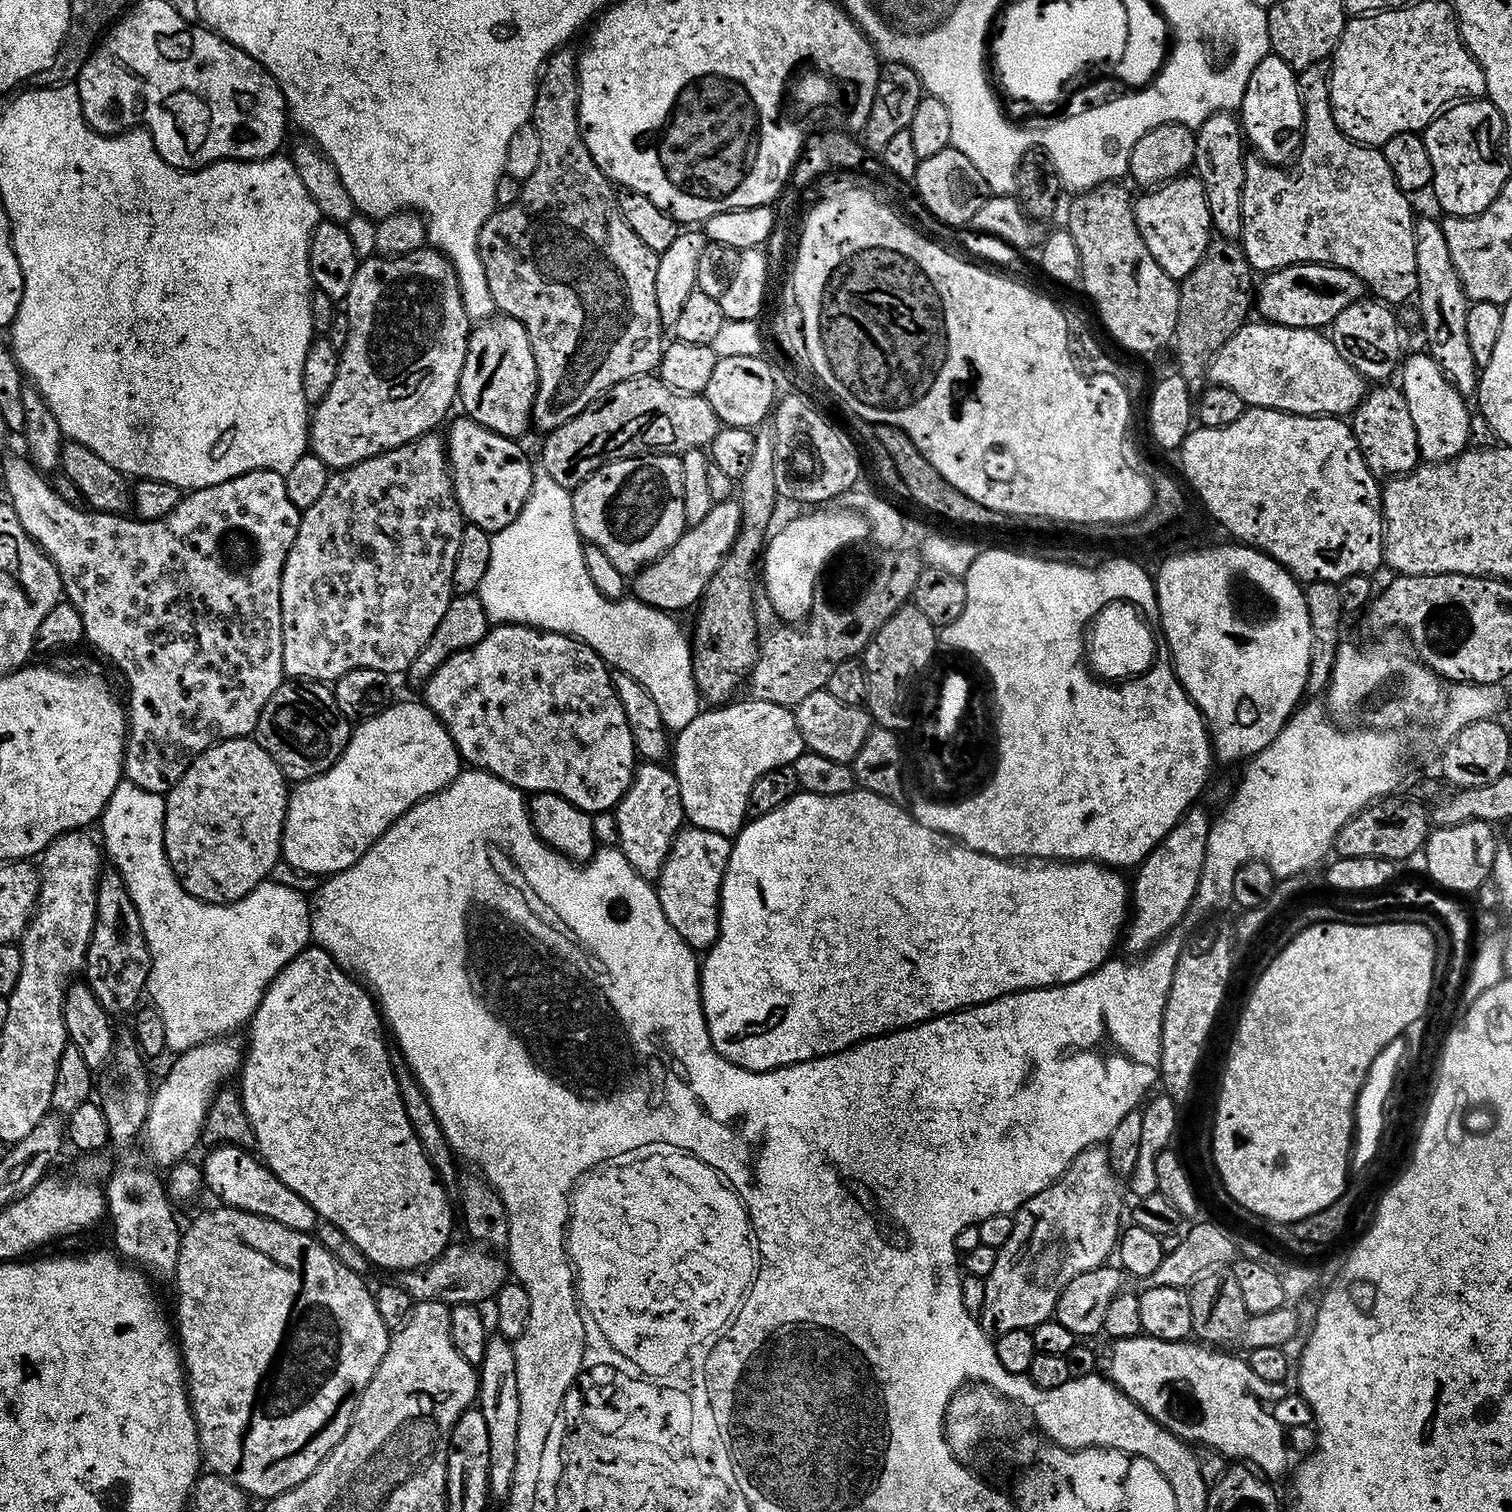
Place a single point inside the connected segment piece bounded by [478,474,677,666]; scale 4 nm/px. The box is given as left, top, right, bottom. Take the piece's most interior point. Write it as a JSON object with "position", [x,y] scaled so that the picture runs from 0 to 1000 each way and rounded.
{"position":[355,381]}

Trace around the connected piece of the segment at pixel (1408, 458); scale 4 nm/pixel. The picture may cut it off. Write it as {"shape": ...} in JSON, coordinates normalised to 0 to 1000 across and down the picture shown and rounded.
{"shape":[[[913,255],[911,258],[905,259],[904,263],[899,267],[899,269],[897,271],[896,273],[896,285],[897,286],[897,292],[899,294],[899,297],[902,298],[902,304],[904,304],[905,310],[907,310],[908,313],[913,313],[913,312],[919,312],[919,315],[923,316],[927,313],[931,313],[936,312],[938,308],[940,306],[940,302],[939,300],[939,296],[938,295],[938,284],[935,284],[935,276],[933,276],[933,269],[930,266],[928,259],[925,256],[923,257],[915,257],[918,255]]]}

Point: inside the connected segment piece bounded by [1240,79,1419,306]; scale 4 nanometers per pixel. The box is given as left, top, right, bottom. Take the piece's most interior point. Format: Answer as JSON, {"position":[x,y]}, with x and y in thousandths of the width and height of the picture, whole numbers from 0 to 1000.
{"position":[894,142]}

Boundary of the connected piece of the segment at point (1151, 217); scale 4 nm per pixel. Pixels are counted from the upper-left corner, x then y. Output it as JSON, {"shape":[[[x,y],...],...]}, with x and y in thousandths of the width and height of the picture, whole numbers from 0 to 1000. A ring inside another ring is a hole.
{"shape":[[[778,118],[765,124],[760,130],[750,135],[750,147],[761,168],[770,177],[771,181],[777,184],[784,184],[794,175],[798,168],[799,162],[803,158],[803,150],[798,126],[794,118]]]}

